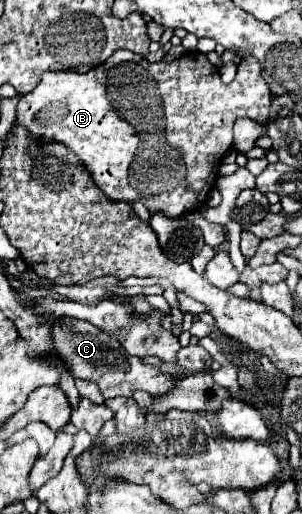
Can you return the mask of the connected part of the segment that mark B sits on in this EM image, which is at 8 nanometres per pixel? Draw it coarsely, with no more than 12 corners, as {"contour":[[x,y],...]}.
{"contour":[[116,51],[44,73],[18,125],[74,149],[112,199],[204,207],[256,57]]}

